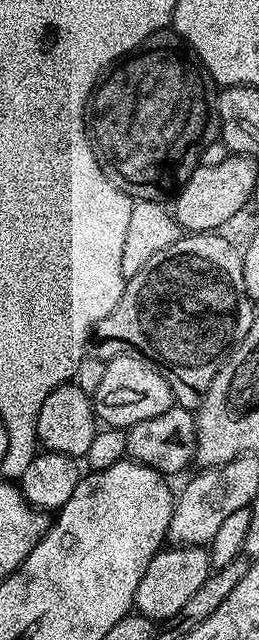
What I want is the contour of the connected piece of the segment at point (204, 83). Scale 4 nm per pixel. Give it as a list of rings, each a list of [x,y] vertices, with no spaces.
[[[172,29],[157,32],[140,47],[109,64],[87,104],[87,130],[103,173],[107,173],[110,181],[134,200],[164,201],[176,196],[200,164],[207,145],[219,139],[218,94],[218,84],[209,76],[209,70]]]

